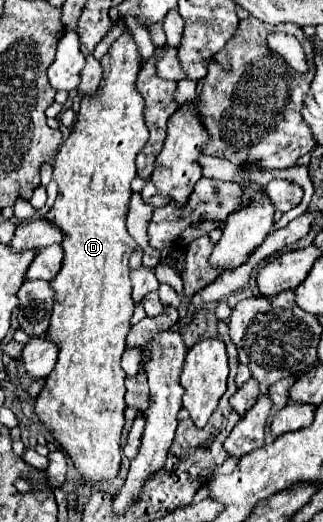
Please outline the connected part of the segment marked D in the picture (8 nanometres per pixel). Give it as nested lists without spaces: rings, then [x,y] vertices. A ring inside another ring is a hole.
[[[124,32],[112,42],[110,50],[100,60],[104,78],[94,96],[80,102],[80,112],[72,126],[70,136],[56,152],[54,180],[58,184],[58,196],[54,206],[44,214],[48,222],[58,226],[64,234],[62,250],[64,262],[56,278],[50,280],[54,290],[54,308],[46,338],[58,346],[58,360],[42,386],[34,412],[48,428],[60,450],[66,452],[84,482],[110,482],[120,470],[120,442],[124,428],[124,394],[126,374],[120,366],[120,358],[126,350],[126,336],[130,332],[130,316],[134,312],[132,282],[128,258],[138,246],[126,230],[126,216],[130,204],[130,182],[136,178],[136,156],[148,142],[148,128],[144,124],[144,100],[136,94],[136,76],[140,72],[140,56],[130,32]]]

